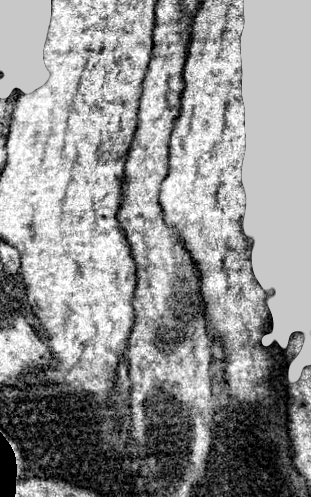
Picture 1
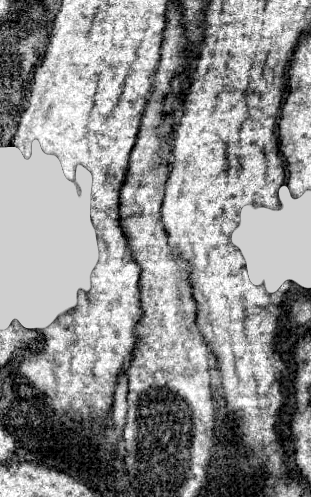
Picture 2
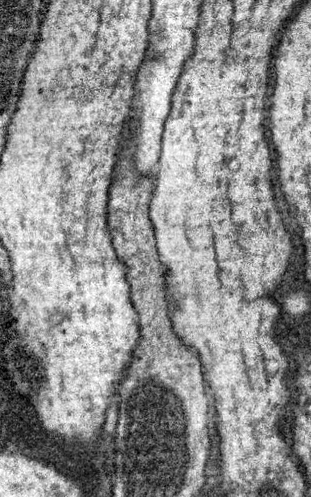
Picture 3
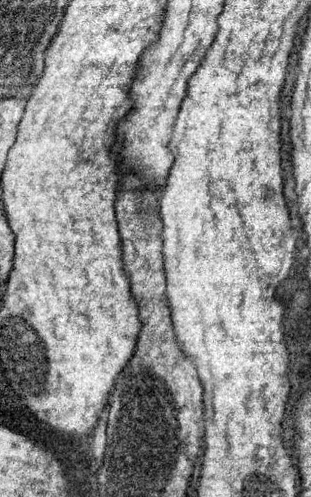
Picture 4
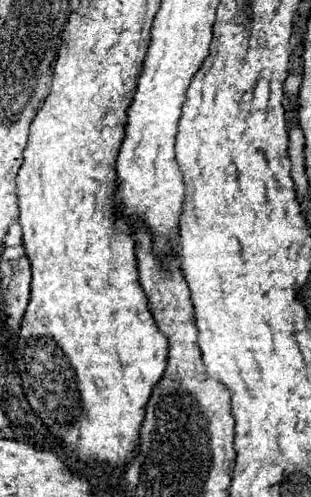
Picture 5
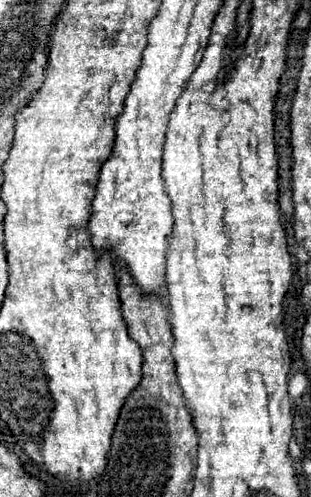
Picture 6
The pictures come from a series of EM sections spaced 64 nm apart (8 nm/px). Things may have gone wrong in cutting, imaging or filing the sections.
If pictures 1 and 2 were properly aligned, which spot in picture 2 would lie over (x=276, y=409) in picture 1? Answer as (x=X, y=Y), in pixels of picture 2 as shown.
(x=274, y=409)

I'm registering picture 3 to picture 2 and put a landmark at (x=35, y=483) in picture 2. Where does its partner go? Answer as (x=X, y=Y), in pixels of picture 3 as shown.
(x=30, y=480)

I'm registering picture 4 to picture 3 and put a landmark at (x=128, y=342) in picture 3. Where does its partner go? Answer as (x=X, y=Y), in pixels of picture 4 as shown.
(x=128, y=325)

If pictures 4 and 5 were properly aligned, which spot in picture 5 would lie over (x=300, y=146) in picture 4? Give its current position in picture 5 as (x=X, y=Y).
(x=309, y=143)

